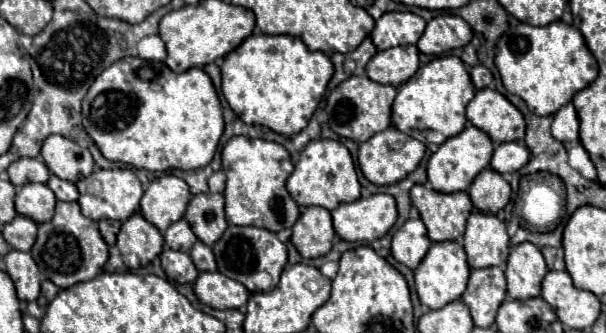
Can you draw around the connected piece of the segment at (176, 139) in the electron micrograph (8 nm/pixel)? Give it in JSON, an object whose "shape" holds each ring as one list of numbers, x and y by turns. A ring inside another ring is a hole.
{"shape":[[124,57,94,79,82,101,82,117,86,133,106,159,146,171,200,169,212,161,224,133,222,105,204,69,194,67,184,73,174,73,162,61,144,61,140,57]]}

